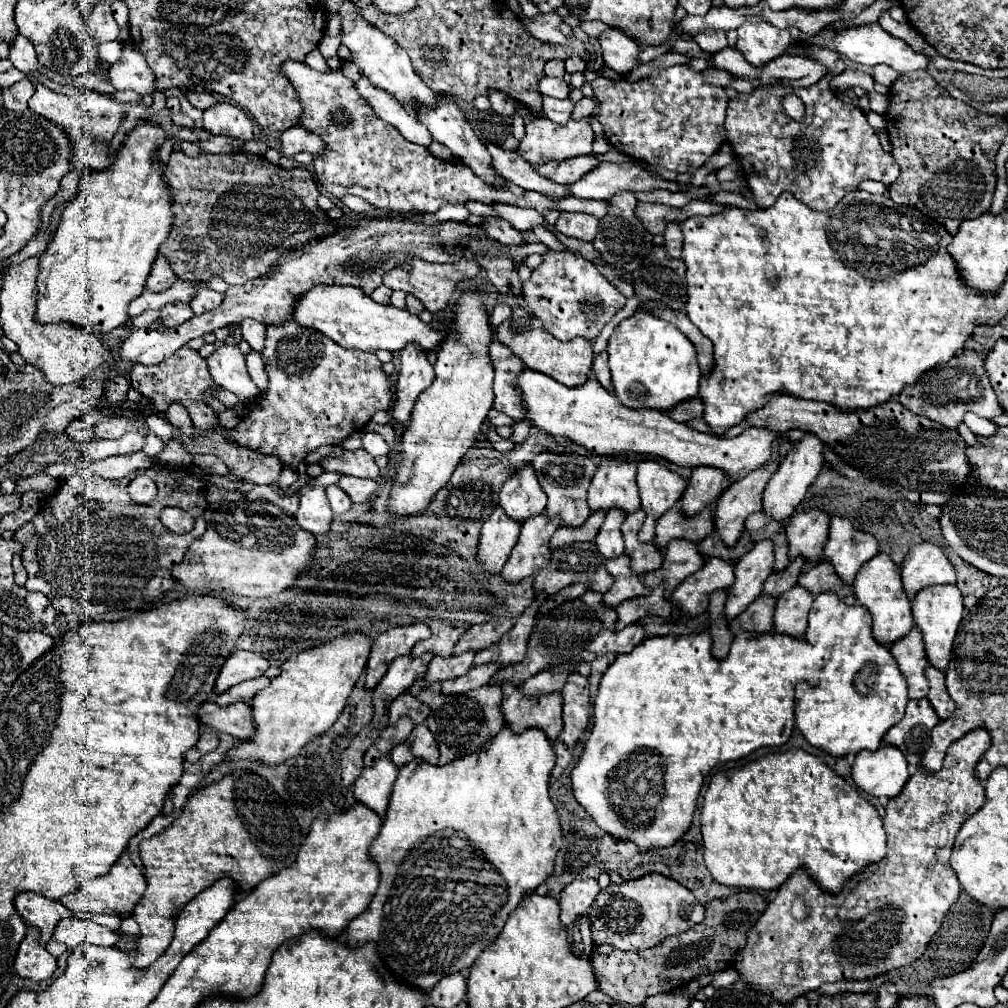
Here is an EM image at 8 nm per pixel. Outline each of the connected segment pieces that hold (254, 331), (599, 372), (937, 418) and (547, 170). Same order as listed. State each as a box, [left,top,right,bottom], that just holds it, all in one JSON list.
[[240,320,266,352],[592,352,612,390],[900,350,1004,428],[536,154,600,184]]

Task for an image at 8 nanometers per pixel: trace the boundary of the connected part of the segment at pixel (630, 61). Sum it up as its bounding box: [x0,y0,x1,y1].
[598,28,640,72]

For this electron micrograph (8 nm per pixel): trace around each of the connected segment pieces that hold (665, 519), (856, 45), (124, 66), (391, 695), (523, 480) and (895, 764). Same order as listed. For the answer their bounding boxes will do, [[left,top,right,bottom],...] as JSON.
[[654,508,714,550],[834,24,928,74],[108,44,154,94],[372,654,432,726],[500,466,546,522],[852,744,908,798]]

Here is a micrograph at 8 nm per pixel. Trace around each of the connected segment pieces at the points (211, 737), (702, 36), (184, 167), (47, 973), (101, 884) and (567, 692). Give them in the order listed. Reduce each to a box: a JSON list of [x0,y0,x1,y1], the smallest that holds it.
[[194,732,218,754],[694,30,728,52],[160,150,340,286],[14,928,56,982],[60,854,146,918],[560,672,590,748]]

